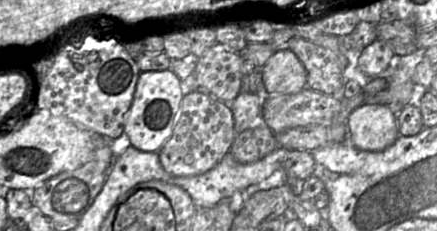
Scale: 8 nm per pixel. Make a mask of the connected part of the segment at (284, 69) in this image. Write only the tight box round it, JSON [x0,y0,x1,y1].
[262,49,307,95]

